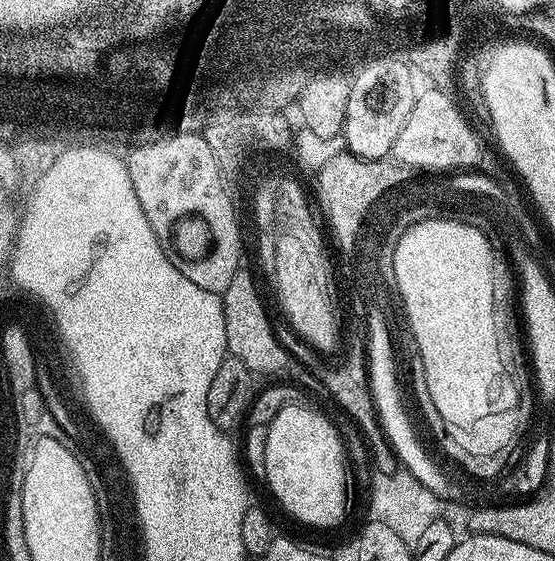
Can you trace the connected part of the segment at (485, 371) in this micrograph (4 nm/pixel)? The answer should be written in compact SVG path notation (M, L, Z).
M429 219L423 223L412 225L400 237L396 245L394 255L395 277L398 282L398 294L401 296L401 306L407 322L410 324L410 331L414 336L416 345L419 346L420 357L423 358L424 375L427 377L428 393L432 402L436 405L436 411L440 417L453 423L464 423L472 417L487 415L490 410L501 409L515 404L514 390L508 382L508 369L502 364L502 351L498 348L500 343L500 327L494 324L494 293L496 294L496 268L492 265L494 258L493 249L488 240L479 228L474 228L472 223L457 223L454 219Z

